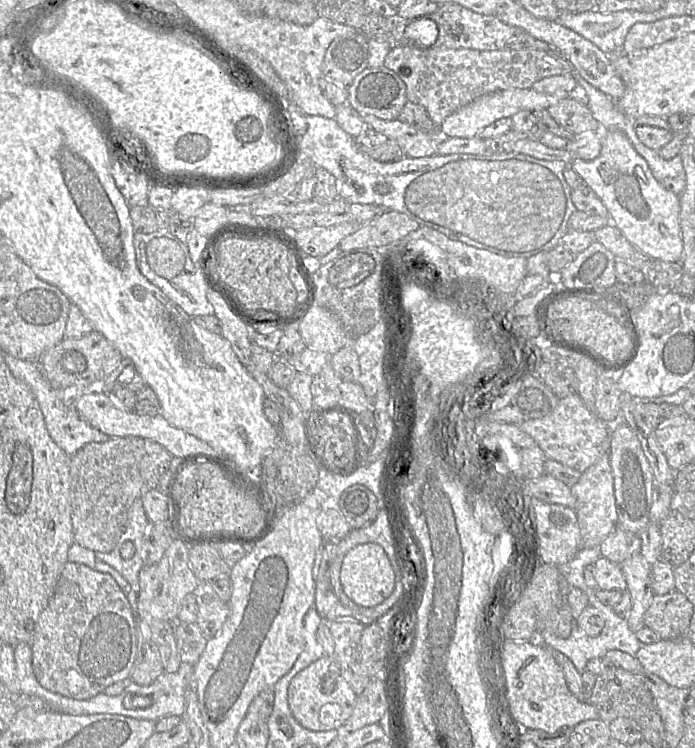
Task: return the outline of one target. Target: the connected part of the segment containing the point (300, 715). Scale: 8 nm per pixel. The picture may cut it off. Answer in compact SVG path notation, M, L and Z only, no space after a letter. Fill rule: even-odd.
M325 654L301 670L292 678L288 687L288 704L294 718L311 731L341 728L352 715L356 698L334 655Z

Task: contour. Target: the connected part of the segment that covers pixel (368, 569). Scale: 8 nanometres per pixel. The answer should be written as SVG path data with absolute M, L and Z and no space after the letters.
M364 543L352 548L345 555L340 570L340 582L343 591L354 603L374 607L392 594L396 577L384 549L376 543Z

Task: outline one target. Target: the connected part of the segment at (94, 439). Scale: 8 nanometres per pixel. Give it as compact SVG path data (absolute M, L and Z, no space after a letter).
M5 355L5 362L13 376L30 388L43 414L50 437L67 455L74 455L89 443L105 442L110 439L108 435L92 427L84 418L79 416L72 395L69 396L62 390L51 386L34 361L23 361Z

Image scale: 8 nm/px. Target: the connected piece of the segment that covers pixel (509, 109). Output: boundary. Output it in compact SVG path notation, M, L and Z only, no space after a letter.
M532 88L498 91L484 95L456 110L446 117L438 128L444 137L472 138L475 137L481 129L500 118L510 118L521 110L529 110L533 112L548 109L550 106L558 103L561 99L563 99L561 96L539 93Z

